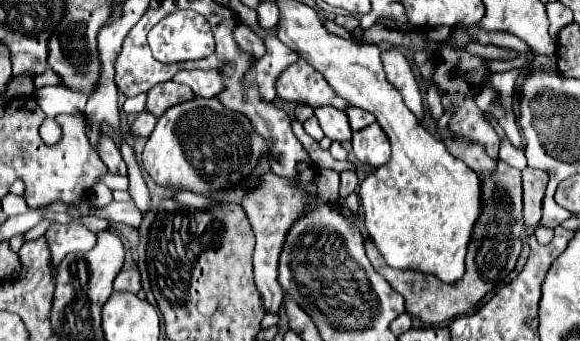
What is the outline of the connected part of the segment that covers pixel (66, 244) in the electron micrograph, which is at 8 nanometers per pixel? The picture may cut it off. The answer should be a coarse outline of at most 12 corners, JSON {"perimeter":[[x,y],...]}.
{"perimeter":[[81,225],[51,227],[45,233],[53,267],[67,253],[89,251],[97,233]]}

